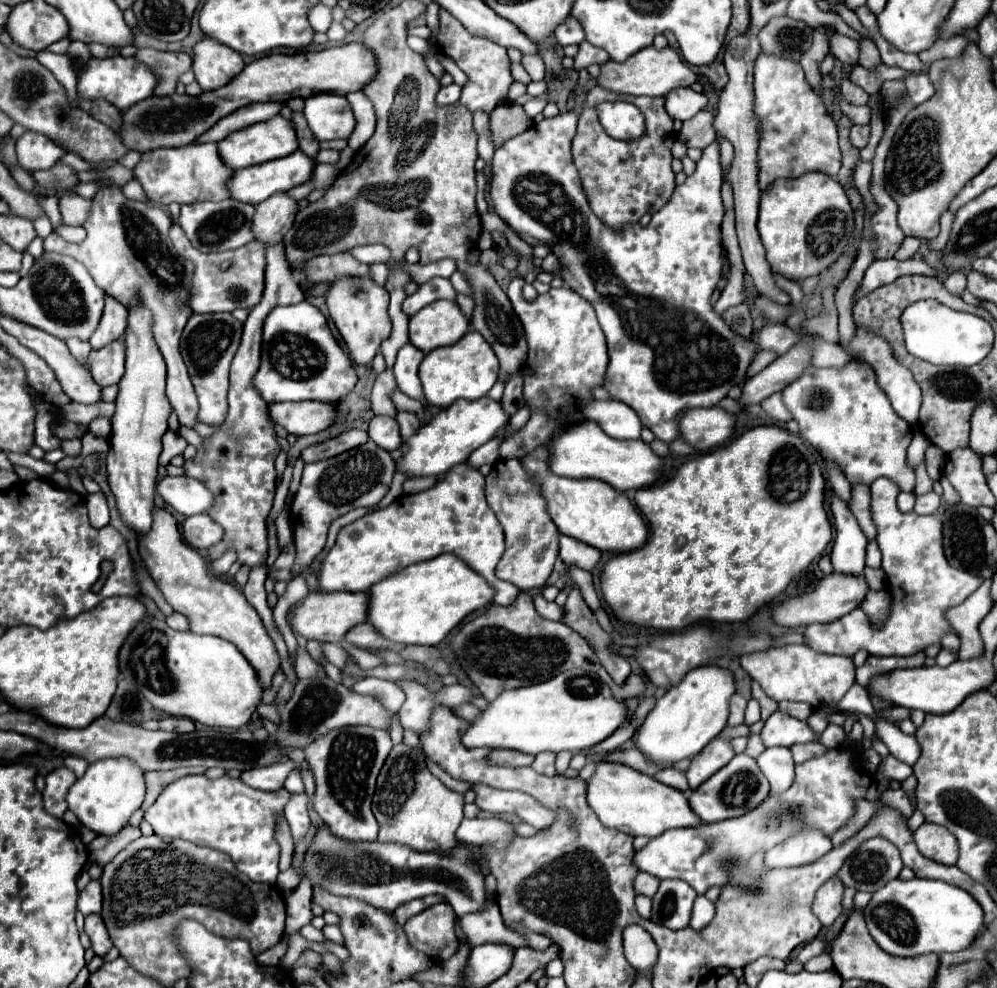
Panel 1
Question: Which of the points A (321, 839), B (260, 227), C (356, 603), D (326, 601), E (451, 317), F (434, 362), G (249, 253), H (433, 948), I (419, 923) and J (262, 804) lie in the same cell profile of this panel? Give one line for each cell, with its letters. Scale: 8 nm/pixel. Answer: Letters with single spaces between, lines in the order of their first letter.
A
B
C D
E
F
G
H I
J

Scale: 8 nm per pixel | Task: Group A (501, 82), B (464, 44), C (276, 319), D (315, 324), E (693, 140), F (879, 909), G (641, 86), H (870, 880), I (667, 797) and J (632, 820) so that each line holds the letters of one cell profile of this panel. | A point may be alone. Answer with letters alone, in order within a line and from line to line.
A B
C D
E
F
G
H
I J

